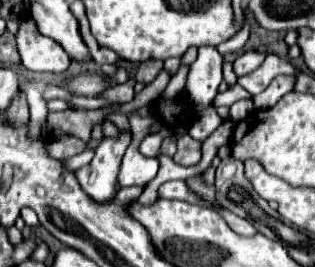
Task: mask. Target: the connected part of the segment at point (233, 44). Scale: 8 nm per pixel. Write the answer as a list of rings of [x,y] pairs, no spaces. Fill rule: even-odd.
[[[245,18],[244,25],[242,30],[234,36],[234,38],[230,38],[228,42],[224,42],[224,44],[220,44],[218,46],[218,52],[222,54],[222,56],[226,56],[226,54],[230,54],[230,52],[238,52],[238,50],[242,50],[244,48],[244,44],[248,40],[250,35],[250,25]]]

